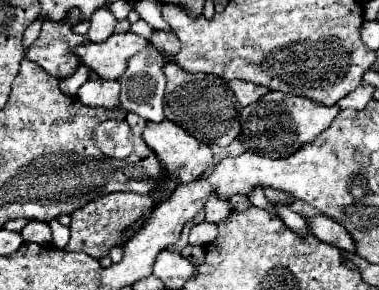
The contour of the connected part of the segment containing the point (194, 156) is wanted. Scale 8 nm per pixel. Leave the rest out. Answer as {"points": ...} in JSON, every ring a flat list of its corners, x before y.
{"points":[[163,120,161,124,153,124,153,122,147,122,145,126,145,132,143,132,143,140,145,144,155,152,155,156,159,158,159,164,161,164,161,172,165,176,165,184,159,184,157,188,151,190,151,198,155,204,161,204,165,202,173,190,185,182,191,182,191,180,197,180,201,178,209,166,213,164,213,154,211,154,211,148,201,144,199,140,195,140,191,134,187,134,183,128,179,128,177,124,169,122,169,120]]}

